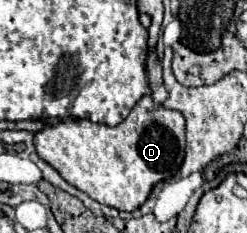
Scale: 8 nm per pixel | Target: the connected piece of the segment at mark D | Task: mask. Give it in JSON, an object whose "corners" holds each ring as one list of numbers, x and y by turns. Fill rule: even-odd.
{"corners":[[143,96,117,126,91,120,59,122,35,134,35,148,41,160,99,204,133,212,149,198,155,184,173,178,181,168,185,156,185,118,177,110,155,104,151,96]]}

